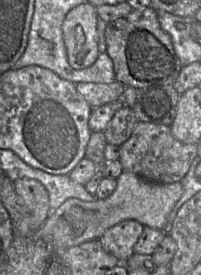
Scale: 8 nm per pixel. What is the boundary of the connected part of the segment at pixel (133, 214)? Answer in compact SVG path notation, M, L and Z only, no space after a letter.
M123 171L117 178L117 186L115 191L108 198L98 199L94 201L83 201L77 198L70 198L66 200L59 208L51 211L50 216L46 222L35 232L36 237L41 237L43 240L50 240L50 242L57 249L68 249L72 246L78 246L84 242L98 240L103 233L110 227L124 221L135 220L144 226L163 230L169 213L180 199L183 193L183 186L181 182L170 184L160 184L146 181L132 172Z

